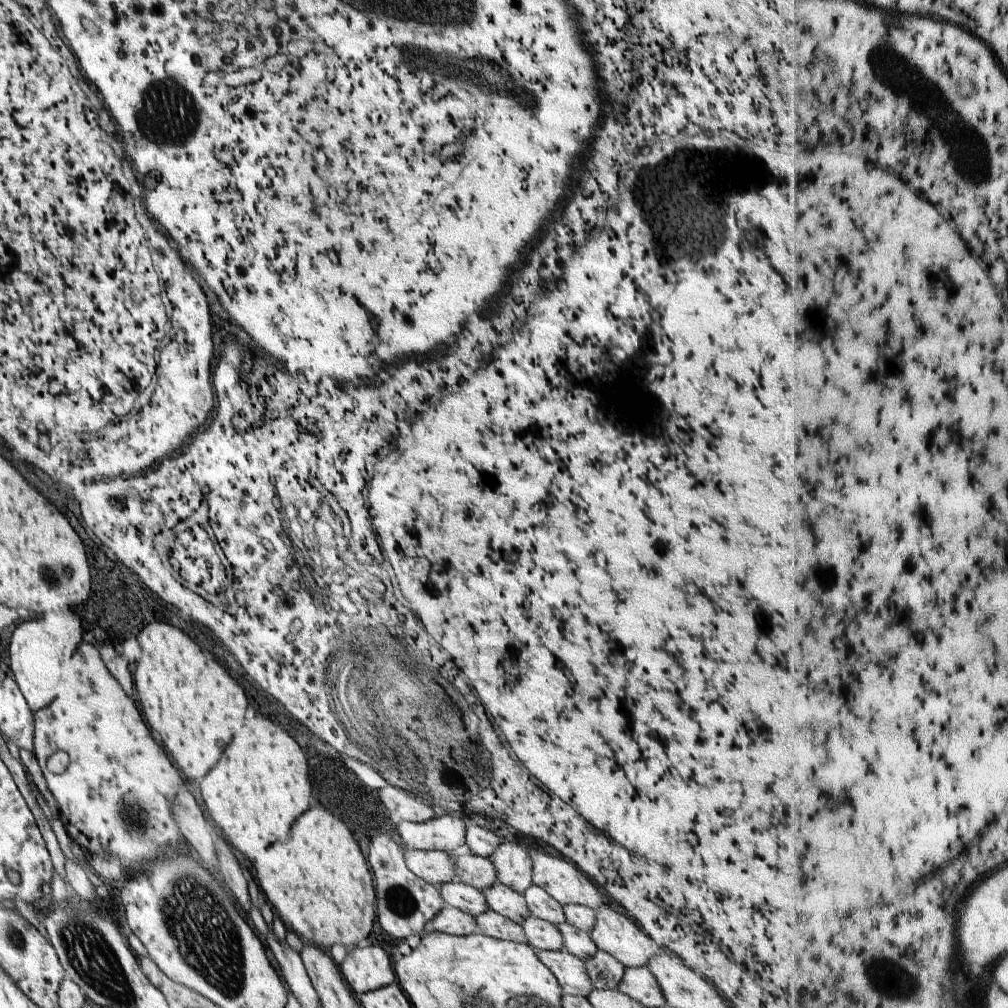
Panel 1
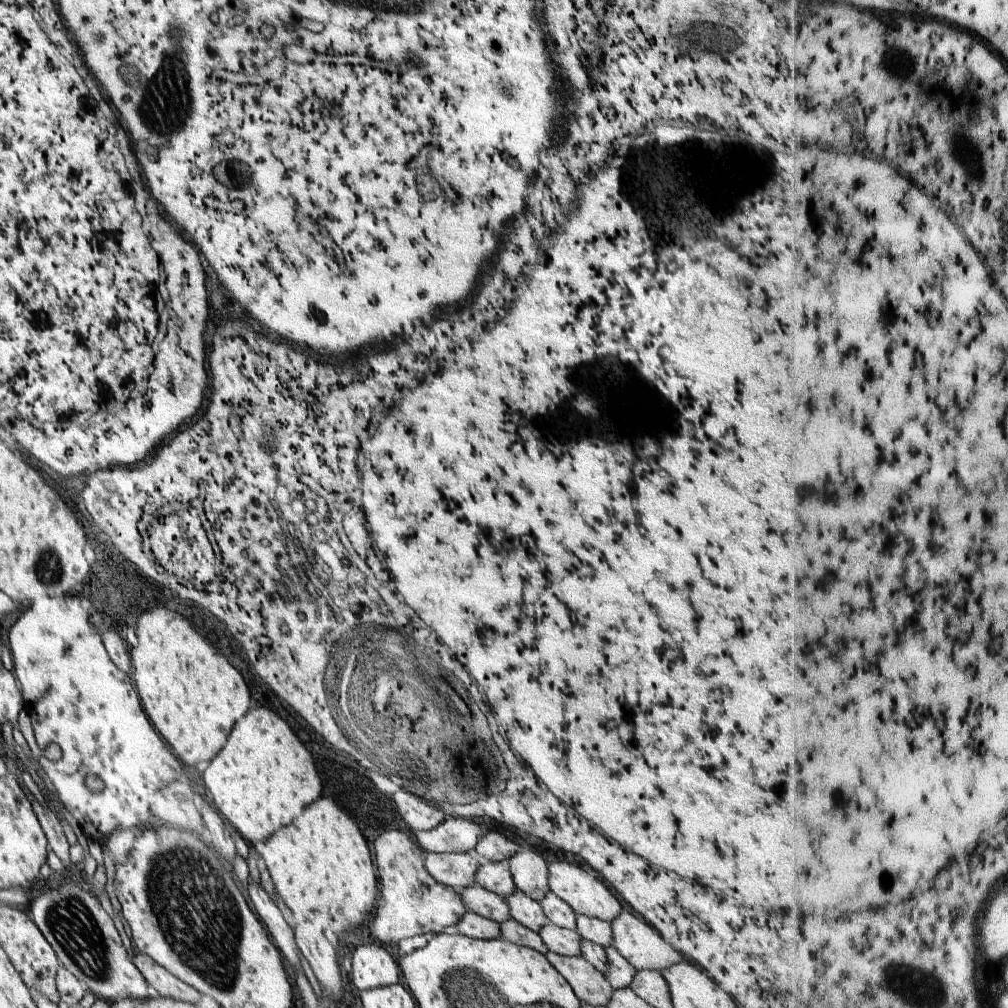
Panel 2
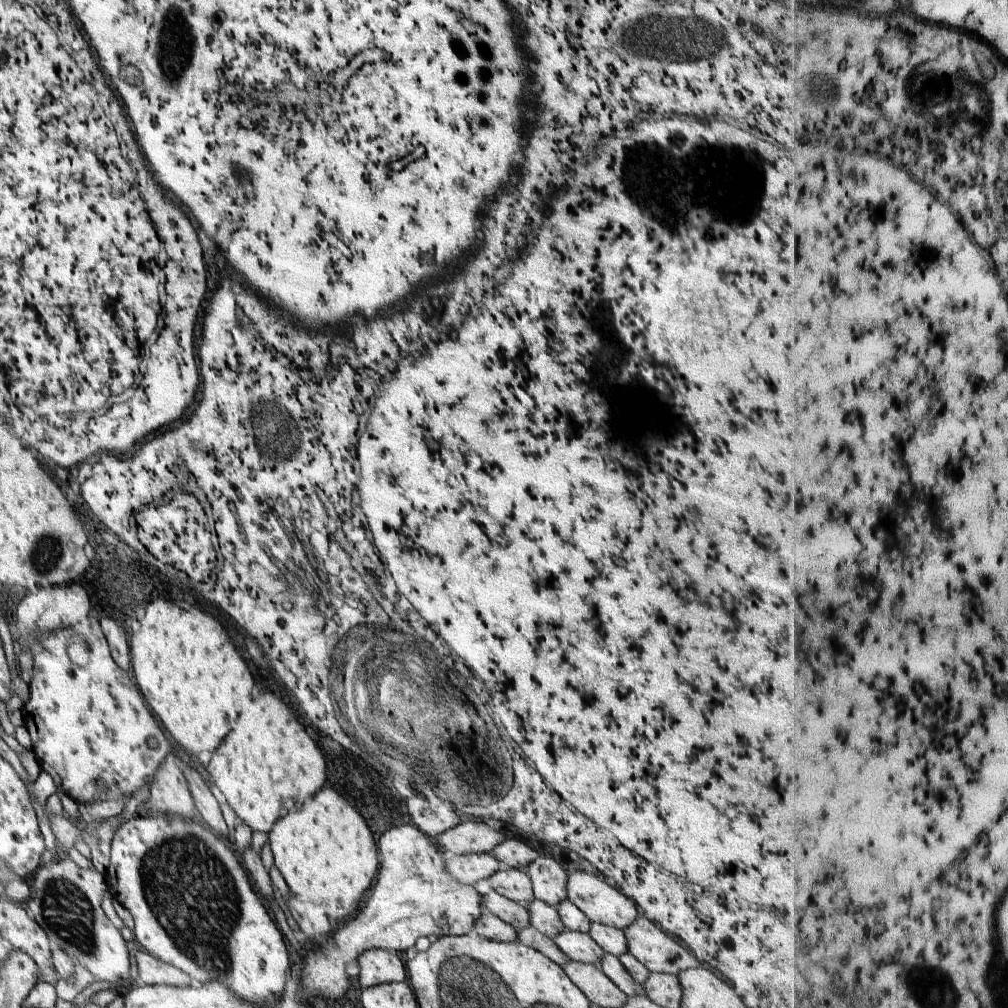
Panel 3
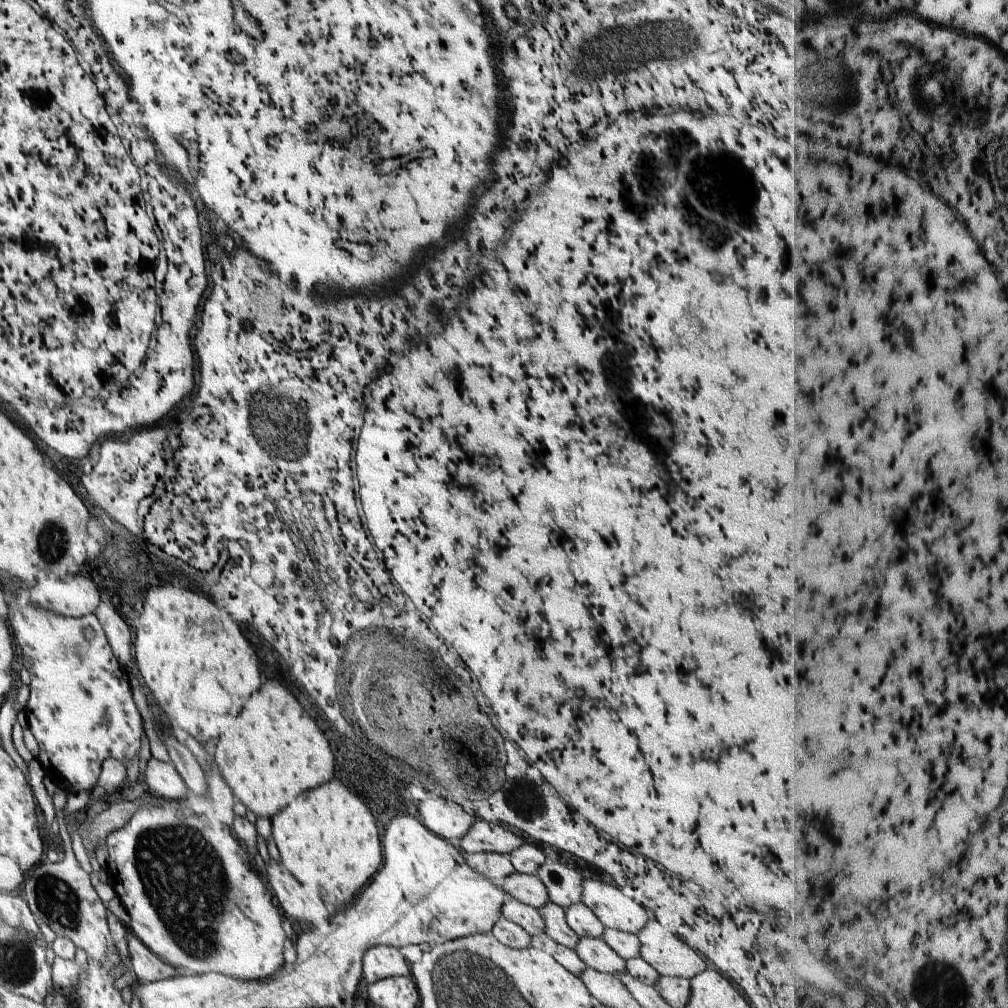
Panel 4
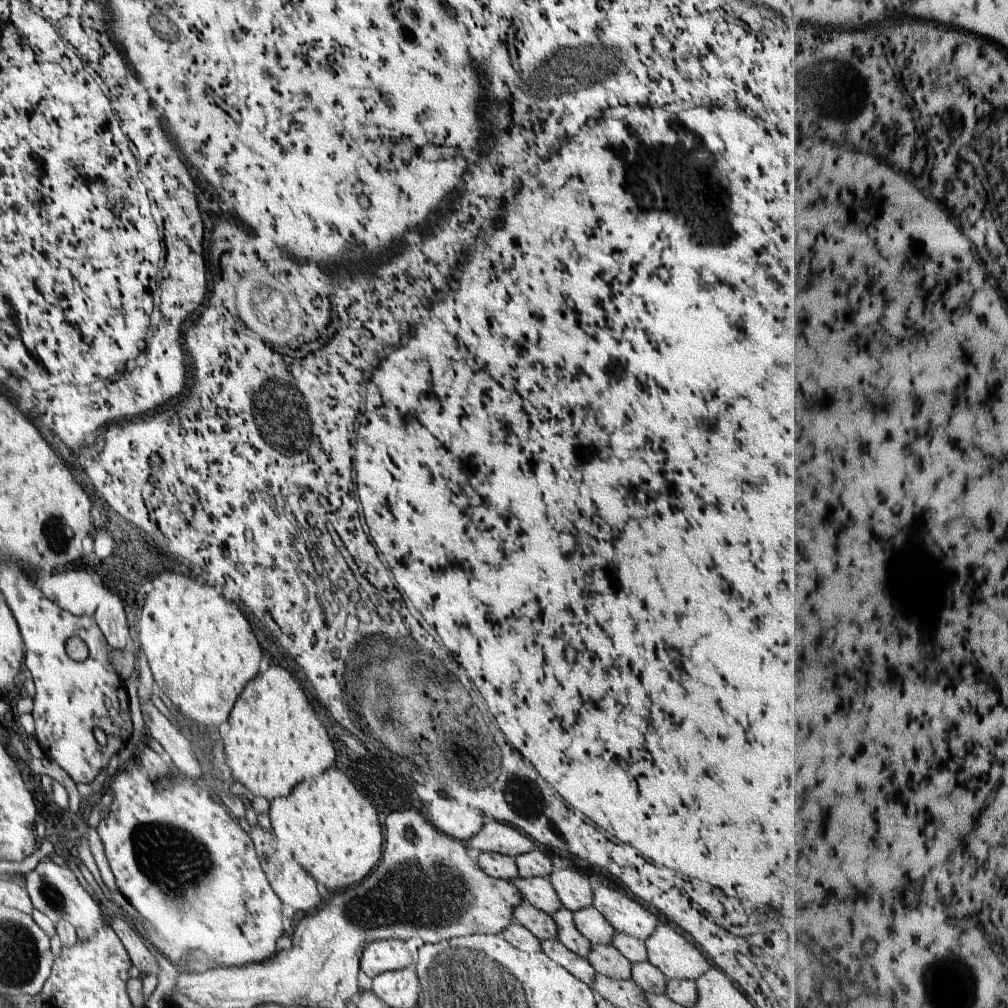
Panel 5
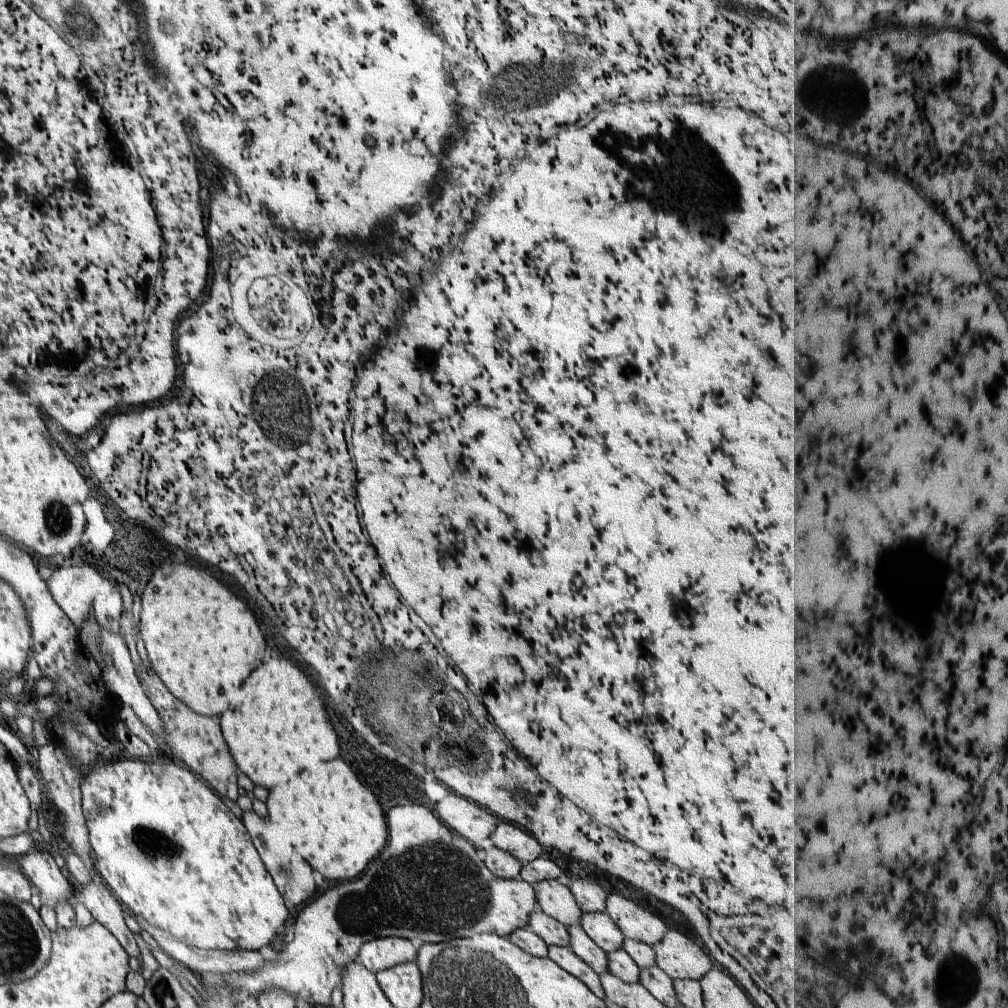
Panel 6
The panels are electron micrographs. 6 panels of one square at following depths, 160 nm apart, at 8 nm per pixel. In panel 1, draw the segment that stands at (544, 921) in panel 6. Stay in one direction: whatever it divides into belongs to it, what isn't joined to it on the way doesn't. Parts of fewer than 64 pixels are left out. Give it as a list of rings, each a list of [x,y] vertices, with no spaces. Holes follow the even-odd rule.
[[[458,880],[442,884],[439,891],[446,905],[460,909],[473,917],[490,910],[485,894],[481,890]]]

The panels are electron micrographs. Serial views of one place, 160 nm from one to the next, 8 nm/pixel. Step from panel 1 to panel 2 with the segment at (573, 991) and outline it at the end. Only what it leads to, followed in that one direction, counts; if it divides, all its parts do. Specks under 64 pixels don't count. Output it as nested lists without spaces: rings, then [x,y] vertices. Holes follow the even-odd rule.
[[[548,951],[545,957],[568,981],[581,1003],[606,1007],[610,1002],[612,985],[582,956],[567,957]]]

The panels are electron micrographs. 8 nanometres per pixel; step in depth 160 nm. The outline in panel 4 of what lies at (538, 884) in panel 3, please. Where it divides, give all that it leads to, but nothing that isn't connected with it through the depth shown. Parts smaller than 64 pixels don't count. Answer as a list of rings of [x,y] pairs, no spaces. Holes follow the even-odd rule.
[[[546,862],[537,875],[547,888],[550,902],[563,909],[581,902],[583,877],[566,862]]]

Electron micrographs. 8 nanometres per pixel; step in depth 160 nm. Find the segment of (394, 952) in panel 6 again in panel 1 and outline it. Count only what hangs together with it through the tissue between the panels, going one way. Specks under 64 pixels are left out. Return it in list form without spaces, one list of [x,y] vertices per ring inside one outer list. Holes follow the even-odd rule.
[[[362,944],[346,956],[339,969],[354,995],[378,990],[397,980],[390,956],[380,945]]]

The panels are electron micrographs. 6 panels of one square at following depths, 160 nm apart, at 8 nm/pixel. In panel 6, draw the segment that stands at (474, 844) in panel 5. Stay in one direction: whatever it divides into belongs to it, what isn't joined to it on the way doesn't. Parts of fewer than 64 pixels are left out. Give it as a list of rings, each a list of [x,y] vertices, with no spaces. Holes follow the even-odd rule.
[[[499,822],[487,845],[509,852],[522,864],[545,855],[543,846],[530,833],[514,823]]]

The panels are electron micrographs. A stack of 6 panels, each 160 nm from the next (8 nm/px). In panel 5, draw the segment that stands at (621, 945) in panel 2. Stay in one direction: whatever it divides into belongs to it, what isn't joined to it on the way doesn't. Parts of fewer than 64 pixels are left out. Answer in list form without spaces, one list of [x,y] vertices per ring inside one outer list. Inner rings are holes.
[[[659,922],[652,936],[645,941],[647,960],[659,968],[668,979],[695,981],[709,968],[706,958],[682,934],[664,922]]]

